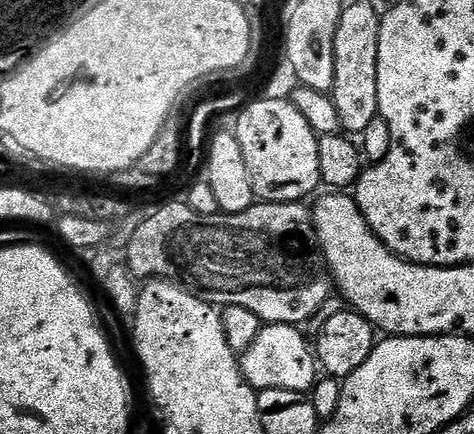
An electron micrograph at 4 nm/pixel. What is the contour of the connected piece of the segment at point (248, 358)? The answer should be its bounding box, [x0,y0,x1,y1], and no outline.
[240,323,318,393]

